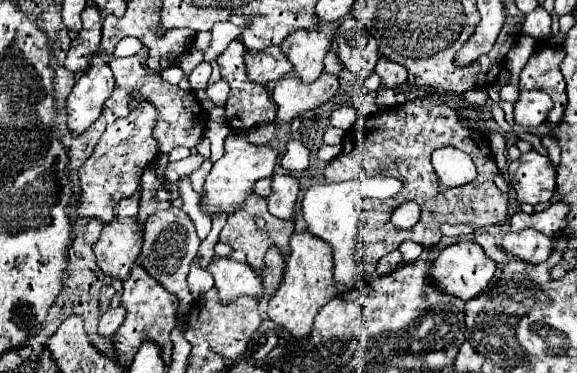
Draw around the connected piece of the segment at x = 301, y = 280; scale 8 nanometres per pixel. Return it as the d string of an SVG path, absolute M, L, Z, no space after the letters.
M309 231L293 233L291 235L291 255L287 257L287 267L283 275L283 283L277 289L277 293L271 297L267 305L267 315L271 321L279 323L281 327L289 329L293 337L303 339L311 333L313 317L317 311L329 303L329 299L337 297L337 287L333 283L333 249L323 239L317 239L315 235L309 235Z

